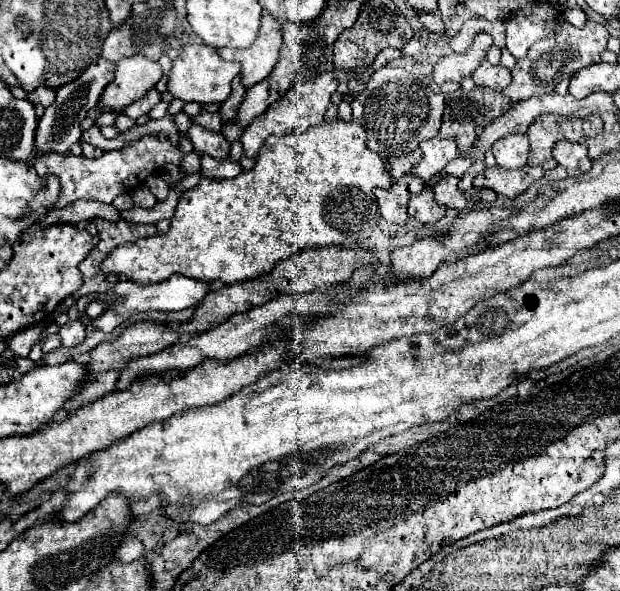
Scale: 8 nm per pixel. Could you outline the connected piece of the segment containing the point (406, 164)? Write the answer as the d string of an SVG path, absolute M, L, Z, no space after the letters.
M411 150L409 154L405 154L405 156L395 156L395 158L385 158L385 162L387 162L387 172L389 172L389 176L393 178L393 180L397 180L397 178L401 178L401 176L405 176L405 174L409 174L411 172L411 168L419 162L419 152L415 152L415 150Z

